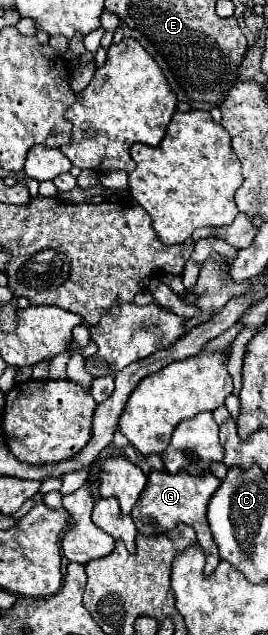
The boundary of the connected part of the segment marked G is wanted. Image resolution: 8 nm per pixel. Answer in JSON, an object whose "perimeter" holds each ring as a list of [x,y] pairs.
{"perimeter":[[[153,470],[147,478],[147,486],[141,492],[131,518],[137,526],[137,532],[143,536],[155,536],[155,534],[165,534],[173,528],[177,528],[179,524],[187,524],[191,528],[195,528],[197,532],[197,542],[203,548],[205,556],[207,556],[207,566],[205,566],[205,574],[211,576],[211,572],[217,568],[219,564],[219,552],[217,552],[217,544],[211,536],[211,528],[207,522],[207,506],[211,496],[217,492],[219,488],[219,480],[209,474],[209,476],[189,476],[187,472],[177,472],[177,474],[169,474],[169,472],[159,472]]]}

